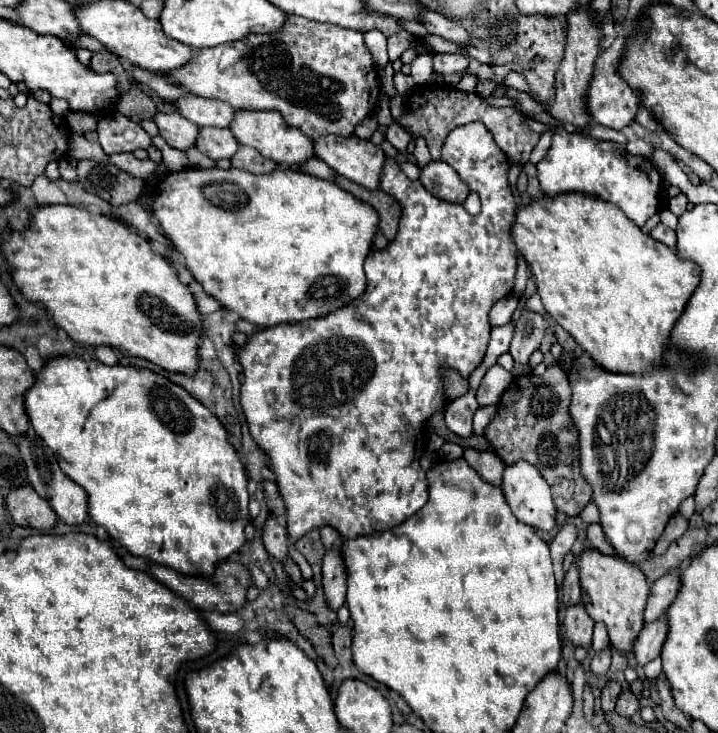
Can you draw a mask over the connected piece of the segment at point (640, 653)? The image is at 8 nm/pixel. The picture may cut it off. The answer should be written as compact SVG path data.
M665 616L643 626L643 630L639 632L639 636L635 638L635 644L633 644L633 654L635 654L635 660L639 666L645 666L647 662L651 662L653 658L659 656L665 636L667 636Z

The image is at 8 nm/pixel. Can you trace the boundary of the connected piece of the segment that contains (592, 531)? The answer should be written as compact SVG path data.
M589 524L589 528L587 528L587 540L589 540L591 548L595 548L595 550L599 550L603 554L613 554L615 556L613 548L607 542L607 538L605 538L605 534L603 534L603 530L601 530L599 524Z

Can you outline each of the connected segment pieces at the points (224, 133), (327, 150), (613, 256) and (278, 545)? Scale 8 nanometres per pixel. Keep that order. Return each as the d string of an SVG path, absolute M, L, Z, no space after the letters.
M199 128L199 136L195 148L209 156L211 160L231 158L237 150L237 140L229 128Z
M329 134L315 140L313 148L315 158L323 160L339 176L345 176L369 190L377 190L379 172L385 162L385 154L379 146L357 136L343 138Z
M565 192L565 194L553 196L553 198L543 194L541 198L531 198L529 204L521 204L515 210L515 222L511 226L511 240L513 240L515 248L517 248L517 252L525 258L525 262L529 266L529 272L535 278L537 294L541 296L541 302L543 302L547 314L559 326L563 326L577 340L577 344L587 354L591 354L593 360L597 360L597 364L601 364L605 370L625 372L625 374L639 374L639 372L649 370L655 362L657 364L669 364L669 360L673 362L673 358L677 358L673 352L669 352L669 334L671 334L671 328L675 326L677 318L681 316L689 296L693 294L693 290L699 284L699 266L689 262L689 260L679 258L675 250L665 248L661 242L657 242L655 238L645 234L633 220L629 220L625 216L625 212L621 208L613 206L613 202L603 202L597 196L589 196L589 194L583 194L583 192Z
M269 516L265 526L263 526L263 544L267 548L267 552L271 556L275 556L277 560L283 560L287 556L287 536L285 536L285 528L277 522L277 518Z

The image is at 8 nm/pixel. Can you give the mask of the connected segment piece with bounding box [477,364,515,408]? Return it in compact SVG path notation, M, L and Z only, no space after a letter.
M499 364L491 366L487 370L487 374L483 376L481 386L477 390L477 402L479 402L479 406L483 408L483 406L497 404L499 398L501 398L501 394L511 386L513 378L515 376L511 372L507 372L503 366L499 366Z

